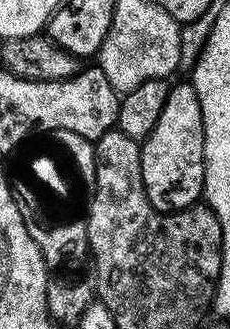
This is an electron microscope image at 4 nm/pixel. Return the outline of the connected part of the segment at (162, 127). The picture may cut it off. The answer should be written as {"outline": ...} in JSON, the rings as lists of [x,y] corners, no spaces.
{"outline":[[[185,83],[185,85],[174,84],[170,88],[167,103],[163,103],[163,112],[160,113],[155,127],[151,127],[151,135],[147,135],[144,141],[141,142],[141,170],[143,171],[143,187],[147,191],[147,199],[151,203],[151,207],[155,207],[159,211],[178,213],[184,209],[190,209],[190,207],[202,200],[205,192],[205,128],[203,127],[203,111],[199,107],[199,95],[192,83]]]}

